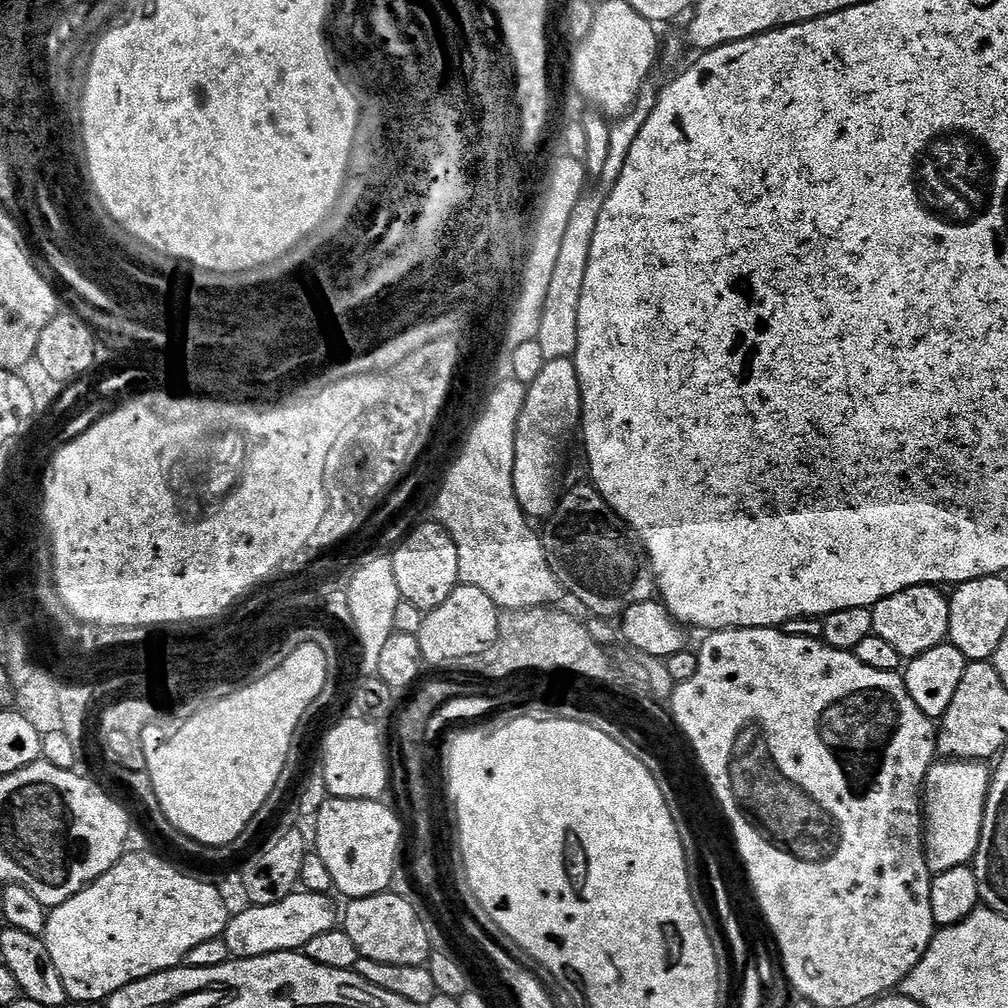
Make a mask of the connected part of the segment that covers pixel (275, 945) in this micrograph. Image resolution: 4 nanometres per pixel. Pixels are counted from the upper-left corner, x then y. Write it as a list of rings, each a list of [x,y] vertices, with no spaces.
[[[292,892],[282,902],[274,902],[274,906],[248,906],[245,912],[231,917],[224,927],[222,944],[228,947],[228,956],[238,960],[249,960],[275,952],[294,952],[302,950],[310,938],[317,934],[326,934],[337,927],[338,908],[328,901],[323,892]]]

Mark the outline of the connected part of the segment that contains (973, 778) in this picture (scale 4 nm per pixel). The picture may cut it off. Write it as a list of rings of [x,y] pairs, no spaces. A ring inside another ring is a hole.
[[[941,759],[928,769],[922,789],[922,815],[924,817],[924,851],[928,870],[935,874],[954,870],[973,863],[978,842],[984,802],[988,797],[990,768],[978,760]]]

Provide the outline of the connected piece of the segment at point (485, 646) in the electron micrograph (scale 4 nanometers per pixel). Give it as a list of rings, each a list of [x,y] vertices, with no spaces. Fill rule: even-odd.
[[[459,583],[454,594],[434,610],[423,613],[421,629],[415,635],[425,665],[452,664],[455,660],[483,657],[493,651],[498,641],[501,609],[478,586]],[[484,652],[484,653],[483,653]]]

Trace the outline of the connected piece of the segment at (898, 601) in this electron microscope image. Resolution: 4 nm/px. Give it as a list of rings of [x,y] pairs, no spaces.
[[[919,584],[913,588],[902,590],[898,594],[890,594],[882,598],[872,607],[872,631],[882,642],[890,642],[894,650],[898,650],[901,658],[921,656],[926,650],[945,643],[948,640],[948,601],[947,595],[943,596],[939,587],[930,584]]]

